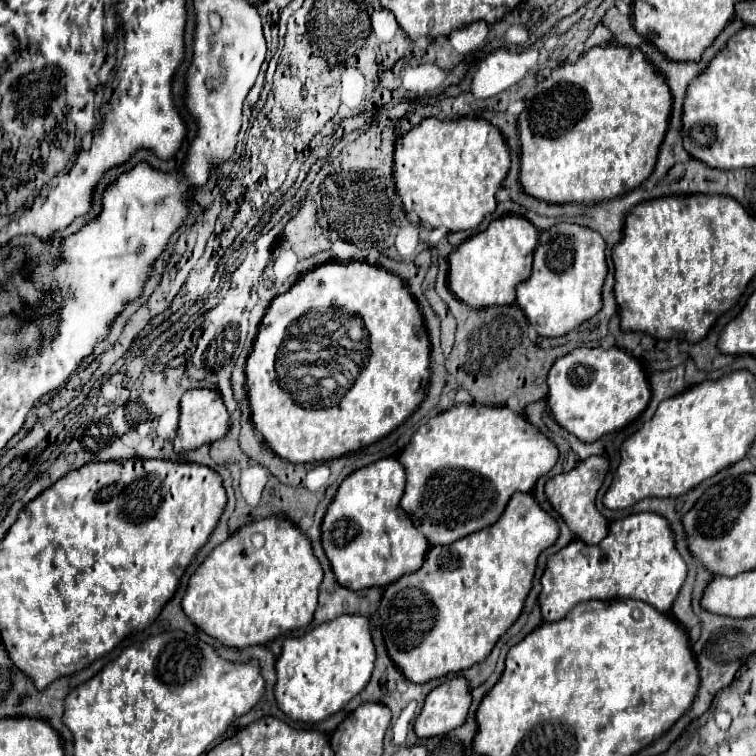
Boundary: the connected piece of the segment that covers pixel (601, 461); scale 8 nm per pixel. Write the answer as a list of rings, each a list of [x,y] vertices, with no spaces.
[[[588,457],[580,461],[570,473],[562,473],[552,477],[546,483],[546,497],[552,503],[552,507],[564,517],[566,525],[582,539],[588,541],[590,545],[600,543],[608,535],[608,521],[606,517],[596,509],[596,493],[602,487],[606,473],[610,469],[610,463],[604,457]]]

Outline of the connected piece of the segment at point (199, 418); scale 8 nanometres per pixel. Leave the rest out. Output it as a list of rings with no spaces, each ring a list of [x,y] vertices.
[[[190,389],[180,401],[180,425],[174,441],[176,453],[214,443],[230,429],[230,415],[218,391]]]

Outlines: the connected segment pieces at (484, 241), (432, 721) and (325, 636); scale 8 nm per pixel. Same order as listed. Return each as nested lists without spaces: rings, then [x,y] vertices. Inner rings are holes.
[[[504,215],[494,219],[486,231],[470,237],[450,253],[448,285],[452,293],[476,309],[514,303],[516,287],[532,273],[532,257],[536,245],[538,229],[528,219],[520,215]]]
[[[458,675],[436,687],[424,701],[424,707],[414,723],[418,737],[436,737],[464,725],[472,695],[468,681]]]
[[[340,615],[320,623],[302,637],[286,639],[282,655],[276,661],[276,701],[294,721],[316,723],[344,709],[370,681],[376,651],[370,635],[370,623],[362,615]]]

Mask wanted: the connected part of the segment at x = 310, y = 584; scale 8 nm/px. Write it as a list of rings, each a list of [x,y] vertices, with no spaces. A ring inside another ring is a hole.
[[[266,517],[238,529],[206,557],[206,561],[188,581],[182,609],[194,625],[198,625],[210,637],[222,641],[228,647],[242,649],[248,645],[266,645],[278,635],[298,627],[306,627],[312,621],[322,579],[324,571],[314,557],[312,543],[306,533],[284,517]],[[254,535],[262,535],[264,543],[256,545]]]

